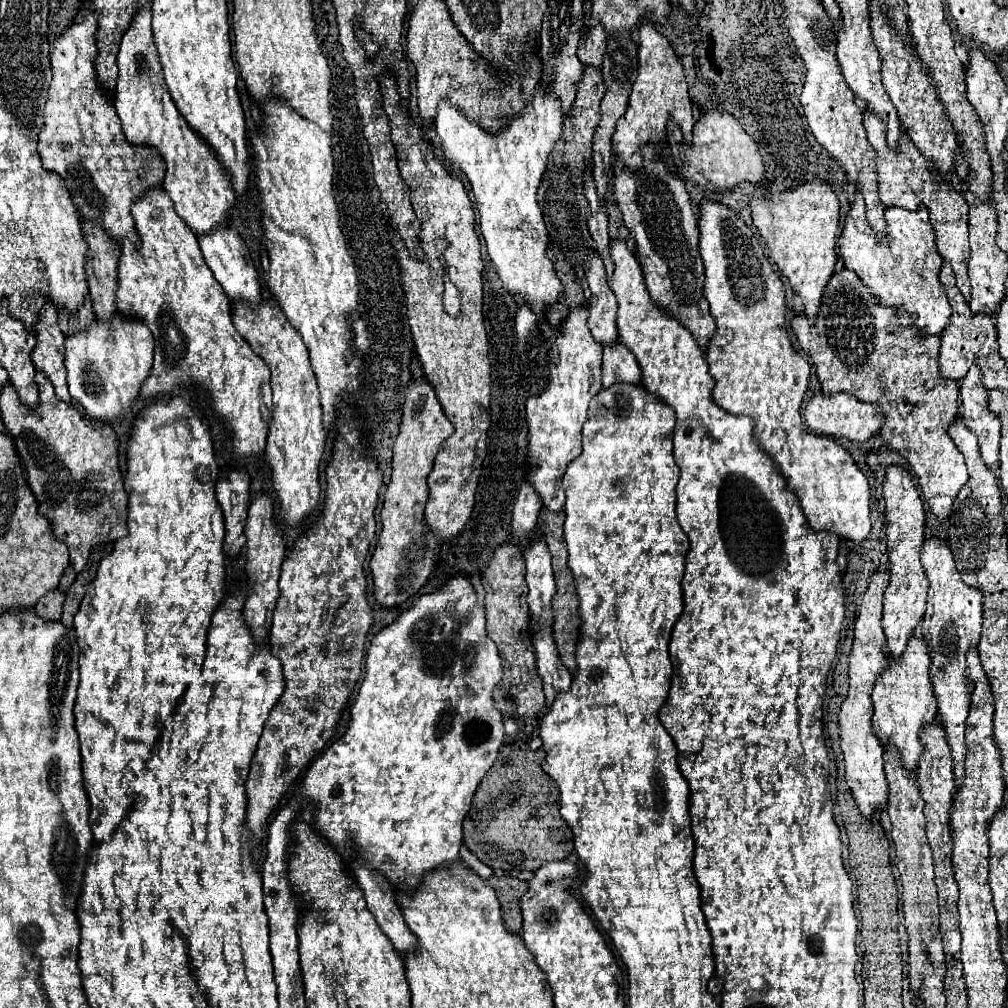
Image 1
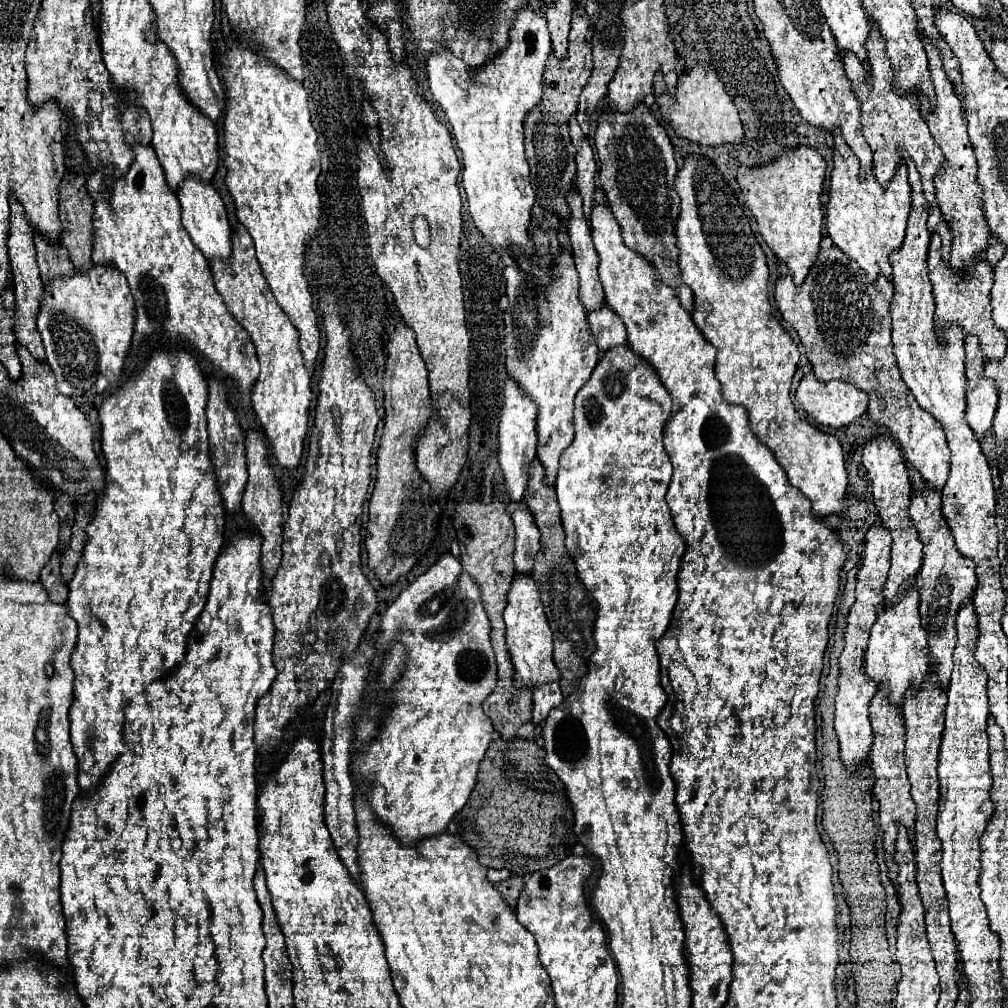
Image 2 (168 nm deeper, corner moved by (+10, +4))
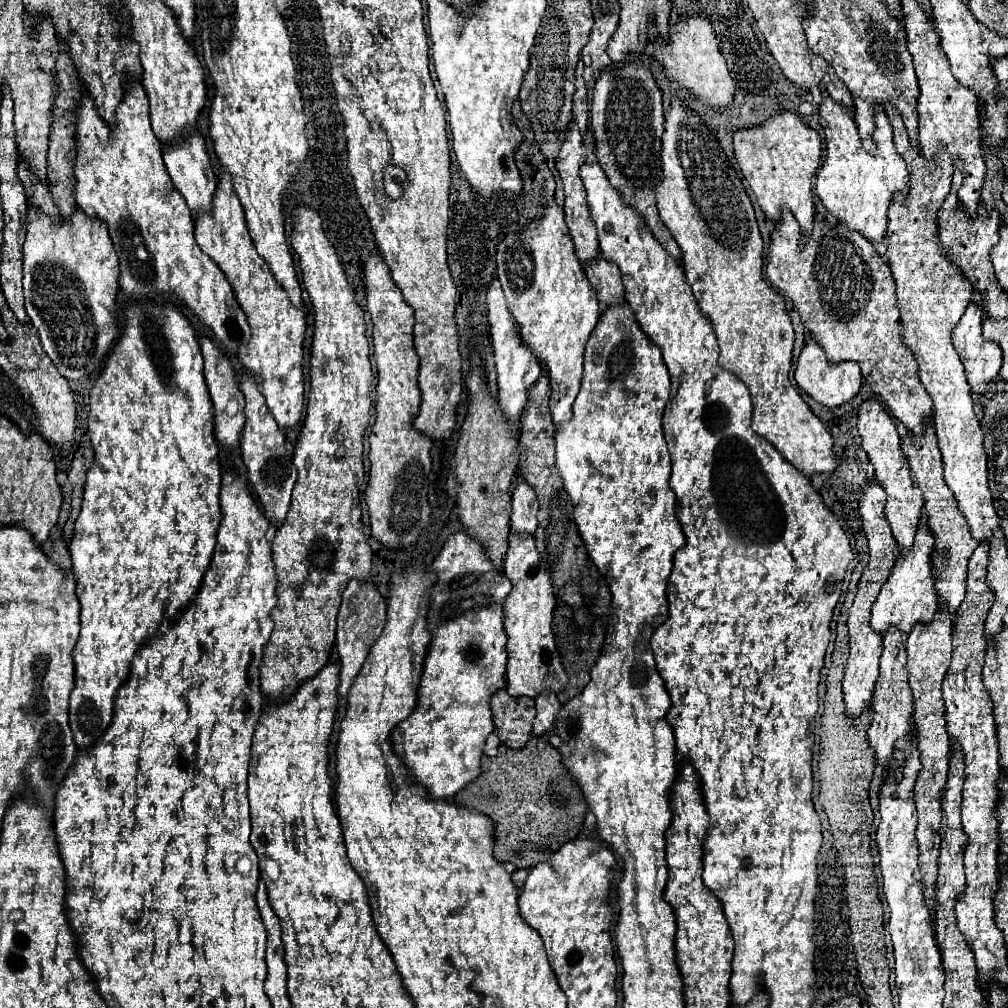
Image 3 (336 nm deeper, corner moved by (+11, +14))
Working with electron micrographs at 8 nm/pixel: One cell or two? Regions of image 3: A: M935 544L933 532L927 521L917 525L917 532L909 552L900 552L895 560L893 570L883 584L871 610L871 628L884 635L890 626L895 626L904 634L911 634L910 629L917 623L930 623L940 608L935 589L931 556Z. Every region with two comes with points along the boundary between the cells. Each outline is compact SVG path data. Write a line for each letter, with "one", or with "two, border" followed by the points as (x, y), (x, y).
A: one

